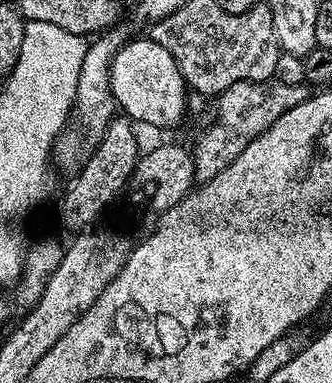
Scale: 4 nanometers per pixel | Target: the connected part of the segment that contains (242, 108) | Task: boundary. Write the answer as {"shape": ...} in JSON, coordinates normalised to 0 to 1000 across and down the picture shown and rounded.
{"shape":[[[840,209],[795,214],[714,214],[699,219],[672,245],[654,248],[657,290],[645,298],[645,321],[596,360],[596,373],[578,381],[587,423],[587,478],[605,480],[639,470],[651,449],[675,449],[771,355],[807,345],[855,292],[892,282],[940,243],[931,222],[861,219]]]}

